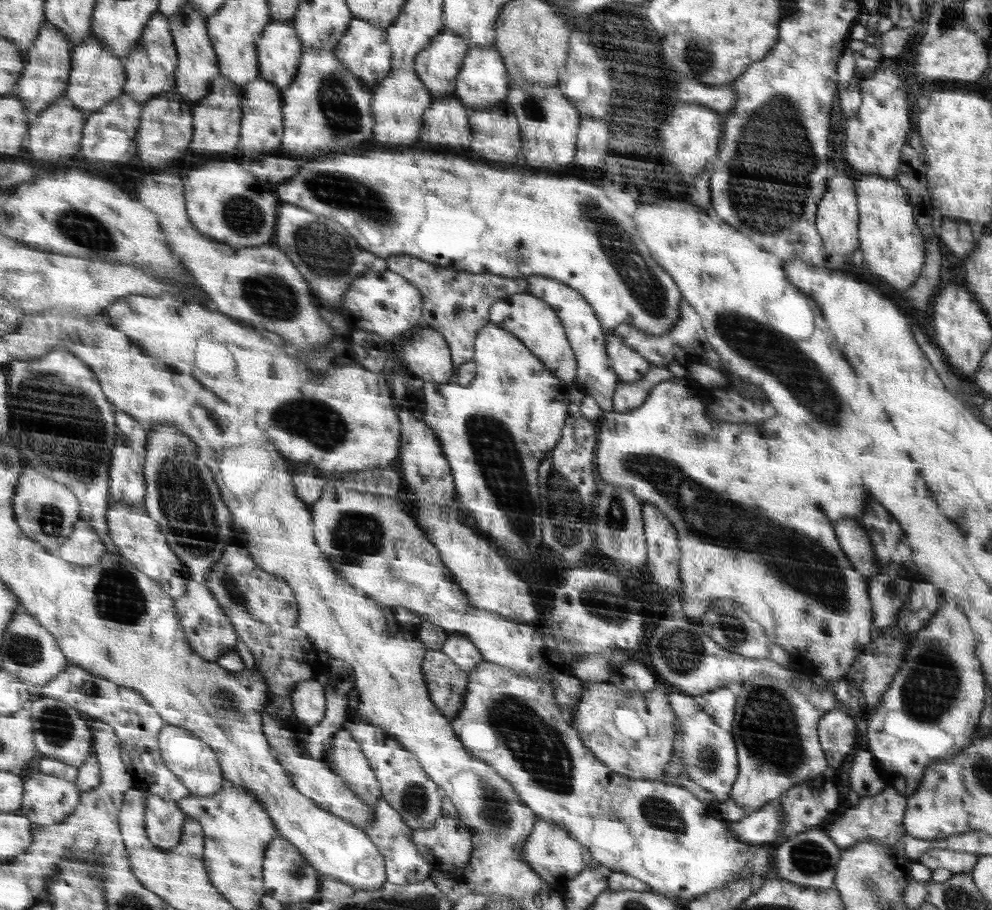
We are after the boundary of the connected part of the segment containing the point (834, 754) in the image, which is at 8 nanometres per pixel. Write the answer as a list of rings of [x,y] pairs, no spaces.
[[[830,709],[820,720],[819,734],[826,760],[831,771],[835,771],[842,765],[846,754],[856,746],[858,732],[854,720],[842,710]]]

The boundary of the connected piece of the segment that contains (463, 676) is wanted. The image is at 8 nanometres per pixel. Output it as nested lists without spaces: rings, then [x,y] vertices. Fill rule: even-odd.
[[[428,648],[426,650],[426,666],[421,666],[422,670],[426,670],[426,686],[430,686],[430,698],[434,698],[434,702],[438,702],[438,710],[442,710],[442,714],[450,714],[450,718],[457,717],[458,711],[465,704],[465,694],[468,692],[469,675],[457,666],[442,650]]]

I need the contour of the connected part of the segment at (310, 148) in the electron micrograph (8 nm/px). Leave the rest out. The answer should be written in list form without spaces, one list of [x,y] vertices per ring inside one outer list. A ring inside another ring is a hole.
[[[304,48],[298,76],[284,89],[286,152],[312,158],[356,148],[372,136],[372,90],[337,57],[334,50]]]

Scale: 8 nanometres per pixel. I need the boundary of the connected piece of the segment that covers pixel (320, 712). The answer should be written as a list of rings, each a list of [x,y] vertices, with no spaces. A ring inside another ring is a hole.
[[[318,680],[302,681],[290,694],[294,714],[306,726],[316,726],[325,717],[328,700],[325,698],[324,686]]]

